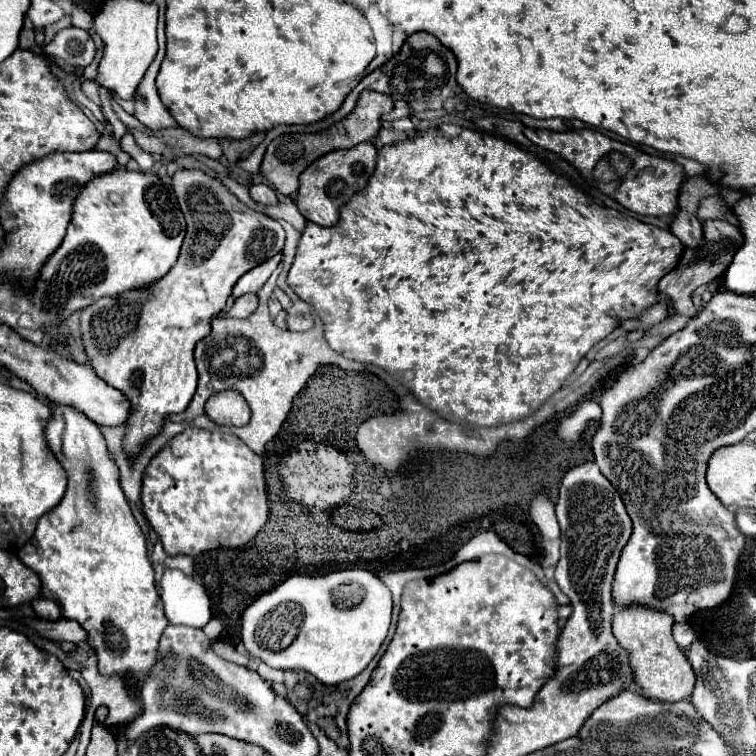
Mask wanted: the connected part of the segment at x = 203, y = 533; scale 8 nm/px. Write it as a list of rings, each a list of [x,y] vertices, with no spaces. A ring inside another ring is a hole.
[[[185,429],[145,469],[141,503],[167,555],[199,555],[249,543],[267,521],[263,459],[239,437],[221,431]]]

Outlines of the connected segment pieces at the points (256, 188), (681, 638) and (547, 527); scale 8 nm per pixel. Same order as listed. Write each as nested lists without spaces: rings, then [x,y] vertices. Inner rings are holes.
[[[251,185],[249,189],[251,197],[257,201],[257,203],[265,203],[265,205],[275,205],[277,203],[277,195],[271,187],[267,185]]]
[[[675,623],[675,643],[685,649],[689,647],[693,641],[697,639],[693,627],[689,627],[689,623]]]
[[[539,493],[533,497],[529,505],[529,515],[533,523],[539,527],[543,539],[559,539],[559,523],[555,517],[555,503],[547,497],[547,493]]]

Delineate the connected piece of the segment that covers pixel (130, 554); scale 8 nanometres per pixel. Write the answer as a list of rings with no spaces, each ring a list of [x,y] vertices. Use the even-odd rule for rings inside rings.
[[[53,407],[53,417],[45,429],[45,439],[67,471],[69,485],[61,503],[39,519],[35,529],[35,551],[29,559],[25,559],[25,563],[43,583],[41,597],[57,601],[63,617],[79,621],[79,625],[87,631],[103,675],[133,673],[143,679],[155,663],[157,643],[169,621],[165,621],[163,609],[159,609],[159,593],[155,589],[153,567],[145,549],[145,537],[119,487],[119,469],[109,457],[97,423],[83,413],[77,413],[73,407]]]

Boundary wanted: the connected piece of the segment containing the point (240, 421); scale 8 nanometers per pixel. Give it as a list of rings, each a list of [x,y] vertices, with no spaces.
[[[221,391],[215,393],[207,403],[205,403],[205,413],[211,421],[217,425],[233,425],[241,427],[249,421],[249,405],[237,391]]]

